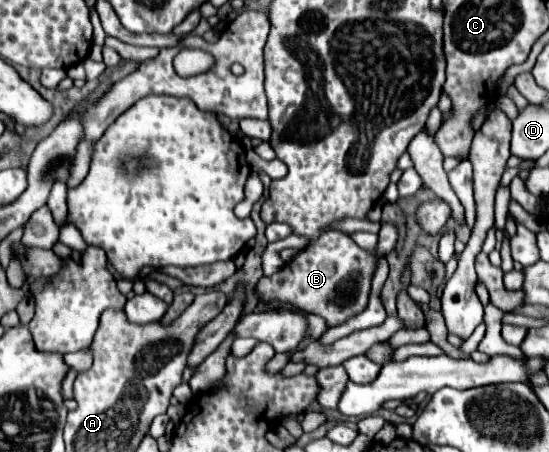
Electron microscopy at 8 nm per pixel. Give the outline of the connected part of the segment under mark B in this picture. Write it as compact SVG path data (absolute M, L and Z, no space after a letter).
M330 230L324 232L314 244L308 244L292 262L284 264L278 274L272 278L262 278L256 290L258 296L268 304L290 306L306 314L318 314L328 322L328 326L336 326L366 308L374 268L374 254L362 250L350 236Z

